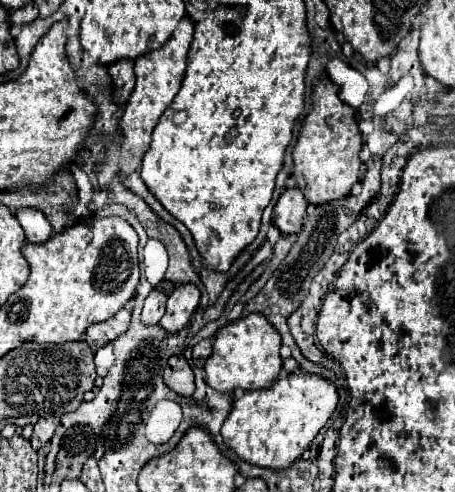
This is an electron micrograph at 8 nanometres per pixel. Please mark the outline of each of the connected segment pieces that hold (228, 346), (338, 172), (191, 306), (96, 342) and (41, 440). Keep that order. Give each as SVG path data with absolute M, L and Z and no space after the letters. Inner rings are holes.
M258 312L228 322L214 336L214 350L204 364L206 382L218 392L234 392L238 388L242 390L266 388L278 378L282 370L280 346L282 342L278 330Z
M316 80L312 92L312 110L304 120L304 128L294 146L294 176L298 188L312 204L324 204L348 196L360 174L362 134L358 130L356 110L338 96L338 86L330 80Z
M182 284L176 286L174 292L168 296L168 304L166 304L166 314L160 320L160 326L166 328L168 332L178 332L182 330L194 310L198 308L200 302L200 290L194 284Z
M122 308L118 310L110 320L102 322L102 324L92 324L86 332L84 332L84 340L88 342L88 346L96 352L98 348L106 346L108 342L112 342L114 338L118 338L130 324L132 318L132 310Z
M48 416L48 418L40 418L36 424L34 424L34 434L30 438L32 442L32 448L34 450L40 450L54 434L56 426L60 424L60 418L58 416Z

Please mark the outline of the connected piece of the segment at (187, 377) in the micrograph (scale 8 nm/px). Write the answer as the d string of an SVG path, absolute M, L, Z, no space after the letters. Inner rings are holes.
M172 356L168 360L164 380L174 392L182 396L192 396L194 392L194 372L184 356Z

